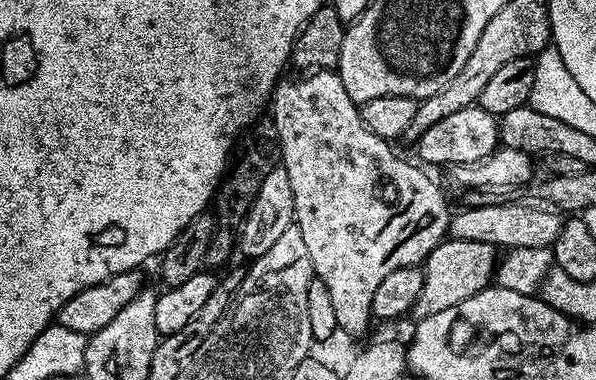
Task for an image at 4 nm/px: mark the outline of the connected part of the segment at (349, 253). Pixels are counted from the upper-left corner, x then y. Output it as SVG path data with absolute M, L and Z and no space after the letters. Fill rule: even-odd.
M317 70L314 72L304 73L302 76L295 76L292 82L286 82L286 80L280 81L276 85L273 91L273 97L269 102L269 110L271 106L270 117L273 119L275 127L277 128L277 136L279 137L279 156L281 159L281 165L285 168L285 172L289 176L289 188L293 188L293 208L295 209L295 221L294 225L298 226L299 231L301 232L301 240L305 240L305 245L309 247L309 260L311 261L311 269L313 271L314 277L317 277L321 280L321 284L325 284L325 288L329 288L329 297L333 303L333 308L337 315L337 324L339 325L339 330L342 333L347 334L363 334L367 329L370 328L371 322L373 323L373 315L371 309L373 308L373 295L376 294L377 288L381 285L381 280L385 280L385 276L389 276L389 272L397 272L397 268L405 268L406 266L419 266L420 264L426 262L429 252L433 252L433 248L439 242L442 242L445 235L449 230L449 209L447 210L447 198L443 195L443 190L426 174L428 171L424 169L422 165L416 164L414 161L406 162L403 158L398 158L395 155L395 150L390 141L381 136L377 136L370 128L367 127L367 121L361 117L359 114L359 106L354 102L353 99L345 92L345 84L341 84L338 73L335 70Z

